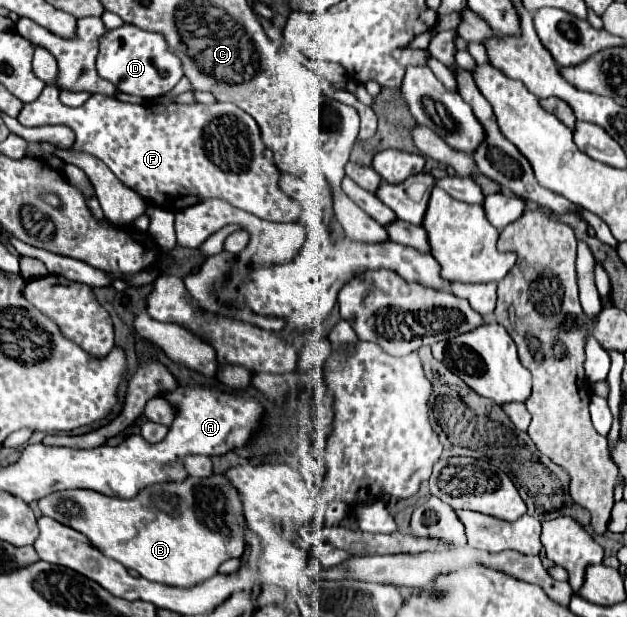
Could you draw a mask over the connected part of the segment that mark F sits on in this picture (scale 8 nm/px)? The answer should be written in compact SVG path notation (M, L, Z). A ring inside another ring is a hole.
M46 85L44 91L42 91L42 95L40 95L34 103L26 103L26 105L24 105L24 109L22 109L20 115L18 115L18 121L20 121L22 125L26 125L26 127L40 127L40 125L66 125L66 127L70 127L70 129L76 133L76 143L74 143L72 151L84 151L84 153L90 153L90 155L96 155L98 159L102 159L102 161L110 167L110 171L112 171L128 189L136 191L136 193L138 193L146 203L150 203L150 205L158 205L158 207L162 207L162 209L168 209L168 211L174 211L174 213L176 213L176 211L182 211L182 209L186 209L186 207L190 207L190 205L196 205L198 201L204 201L204 199L210 199L210 197L218 197L218 199L224 199L224 201L228 201L230 205L234 205L234 207L238 207L238 209L244 209L244 211L248 211L248 213L252 213L252 215L256 215L256 217L260 217L260 219L276 221L276 223L292 223L292 221L298 221L298 217L300 217L300 203L294 201L294 199L290 199L290 197L286 197L286 195L280 191L280 187L278 187L280 169L276 166L274 157L272 160L273 163L270 163L270 161L264 157L266 147L262 141L258 124L248 115L248 113L246 113L246 111L238 109L234 103L212 103L212 105L202 105L202 103L174 103L174 101L170 101L170 103L152 103L152 105L132 105L132 103L122 103L122 101L118 101L118 99L114 99L114 97L92 95L82 107L76 107L76 109L74 109L74 107L66 107L66 105L60 103L56 85Z

